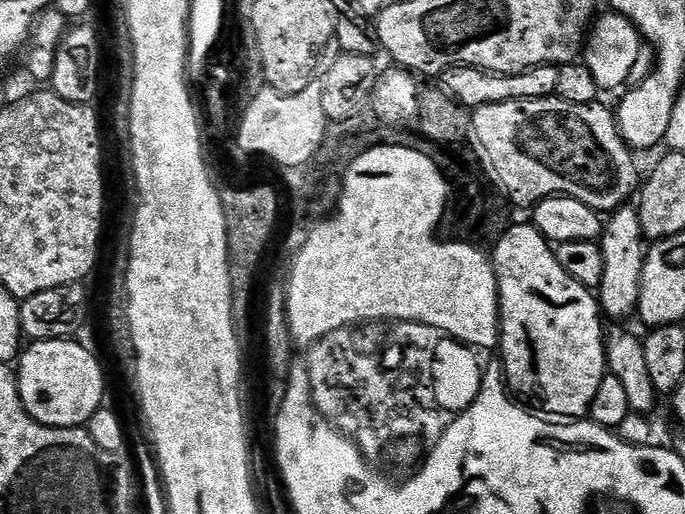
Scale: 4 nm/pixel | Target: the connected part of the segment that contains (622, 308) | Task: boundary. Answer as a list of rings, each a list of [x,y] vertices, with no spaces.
[[[625,206],[611,213],[604,220],[604,231],[600,233],[598,243],[602,250],[602,282],[598,289],[600,311],[607,319],[609,316],[612,320],[624,320],[636,312],[646,255],[646,241],[636,208]]]

